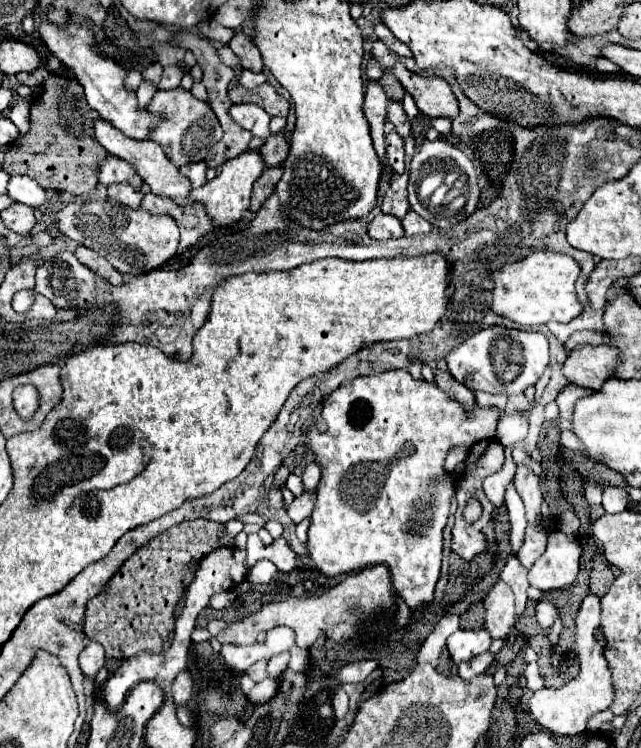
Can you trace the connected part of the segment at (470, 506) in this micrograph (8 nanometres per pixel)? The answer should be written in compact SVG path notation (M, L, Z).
M472 498L467 502L463 510L463 516L466 522L472 522L472 524L474 524L474 522L480 518L480 512L482 512L480 503Z

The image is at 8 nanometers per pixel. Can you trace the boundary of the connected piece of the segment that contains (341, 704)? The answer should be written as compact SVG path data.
M336 688L332 696L332 708L334 708L336 718L344 718L344 714L348 712L348 694L342 688Z

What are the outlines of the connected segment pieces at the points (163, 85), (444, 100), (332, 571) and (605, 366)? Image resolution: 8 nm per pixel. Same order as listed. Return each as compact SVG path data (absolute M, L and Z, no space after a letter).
M166 66L162 80L158 84L158 90L170 90L170 88L178 88L180 80L182 80L182 70L178 66Z
M402 62L394 64L390 68L390 72L400 80L400 84L406 88L406 92L412 94L412 98L416 100L422 114L426 114L430 118L458 116L458 112L460 112L458 100L450 88L450 84L444 78L440 78L440 76L424 78L424 76L404 68Z
M390 370L390 372L374 374L374 376L358 376L356 380L350 380L346 384L342 384L340 388L336 388L324 402L322 414L316 420L316 424L312 424L306 432L306 442L314 454L316 464L322 468L322 476L320 476L318 490L316 490L318 500L312 510L310 528L308 528L308 554L314 562L314 566L326 576L338 576L338 574L364 570L366 566L384 564L390 572L396 594L400 594L412 610L418 610L422 604L432 602L432 598L434 598L432 592L434 592L436 580L440 576L440 562L442 562L442 530L448 524L450 504L452 504L452 496L454 496L454 478L444 470L444 460L446 460L448 452L456 446L471 448L480 440L494 438L498 416L500 416L498 408L480 408L478 404L474 404L472 410L466 410L462 406L462 402L450 398L436 382L426 382L424 378L416 380L416 378L412 378L412 374L408 370Z
M582 344L580 348L574 348L568 354L562 366L562 374L570 384L600 390L604 380L612 378L612 372L616 368L616 358L618 350L612 346Z

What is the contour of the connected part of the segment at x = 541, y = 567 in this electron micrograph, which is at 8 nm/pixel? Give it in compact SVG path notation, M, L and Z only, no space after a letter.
M554 530L548 534L546 552L528 570L530 586L548 592L572 586L580 570L582 548L578 540Z

